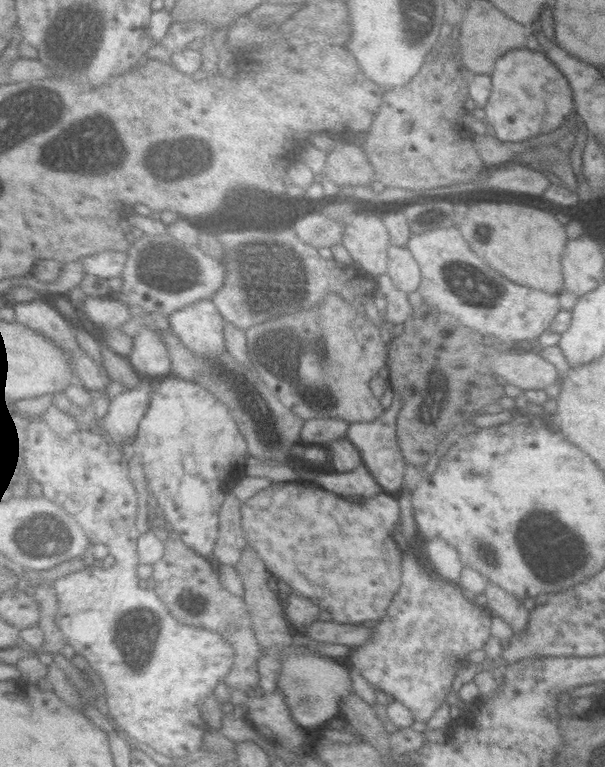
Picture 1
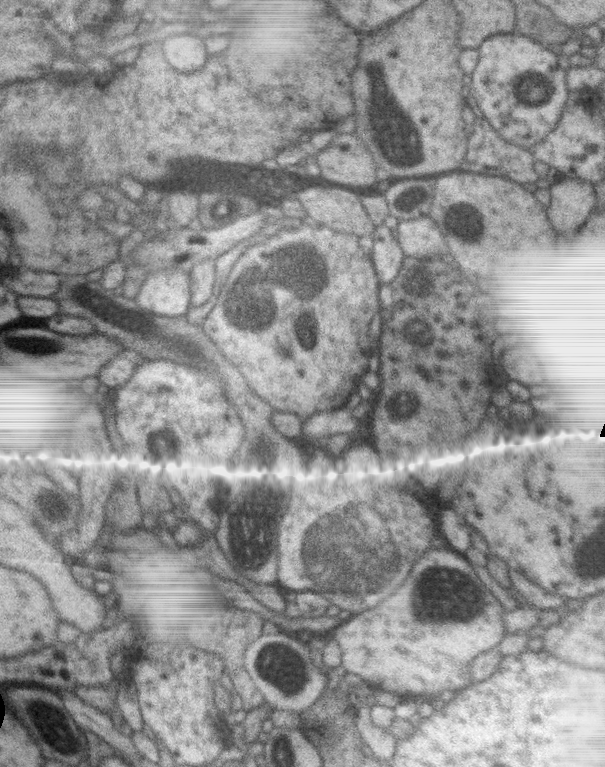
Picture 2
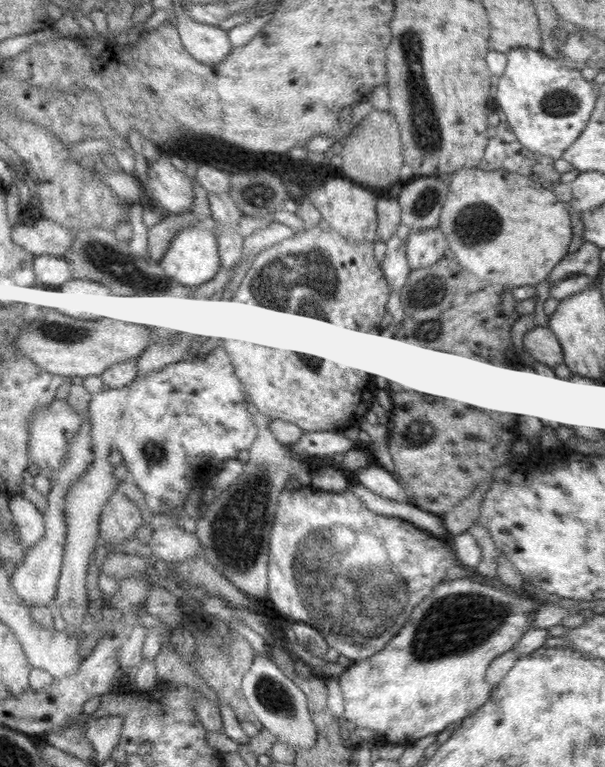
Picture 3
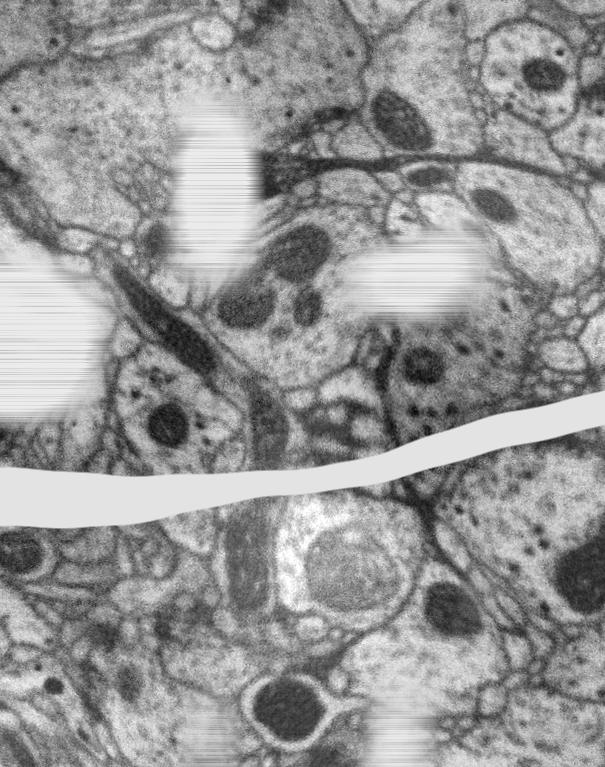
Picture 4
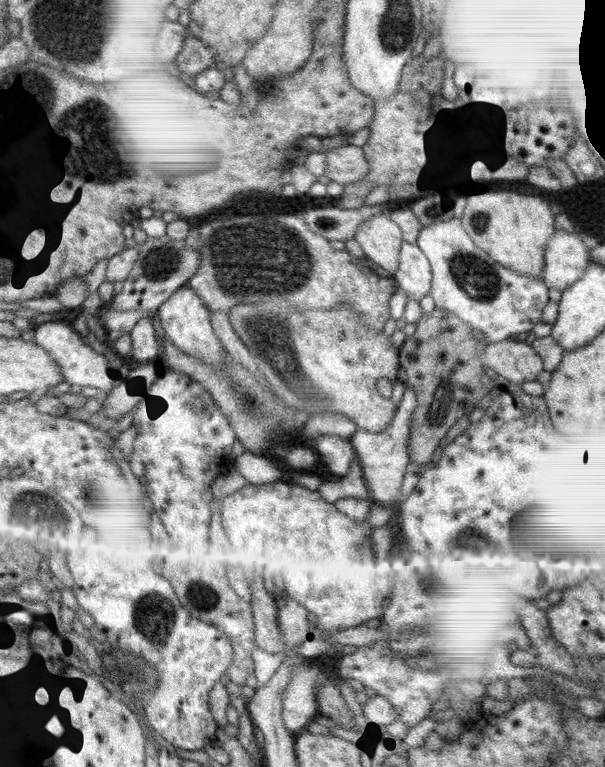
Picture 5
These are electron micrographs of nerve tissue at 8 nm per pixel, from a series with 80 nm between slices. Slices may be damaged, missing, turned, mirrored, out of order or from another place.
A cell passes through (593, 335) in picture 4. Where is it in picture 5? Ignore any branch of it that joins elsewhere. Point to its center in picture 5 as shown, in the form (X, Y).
(586, 308)

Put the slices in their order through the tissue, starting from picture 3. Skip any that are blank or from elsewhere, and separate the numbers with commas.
3, 2, 4, 1, 5

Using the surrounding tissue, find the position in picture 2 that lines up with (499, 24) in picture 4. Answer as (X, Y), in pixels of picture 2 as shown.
(490, 34)

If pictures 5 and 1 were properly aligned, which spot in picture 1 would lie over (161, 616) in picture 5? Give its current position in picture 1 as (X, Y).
(144, 626)

